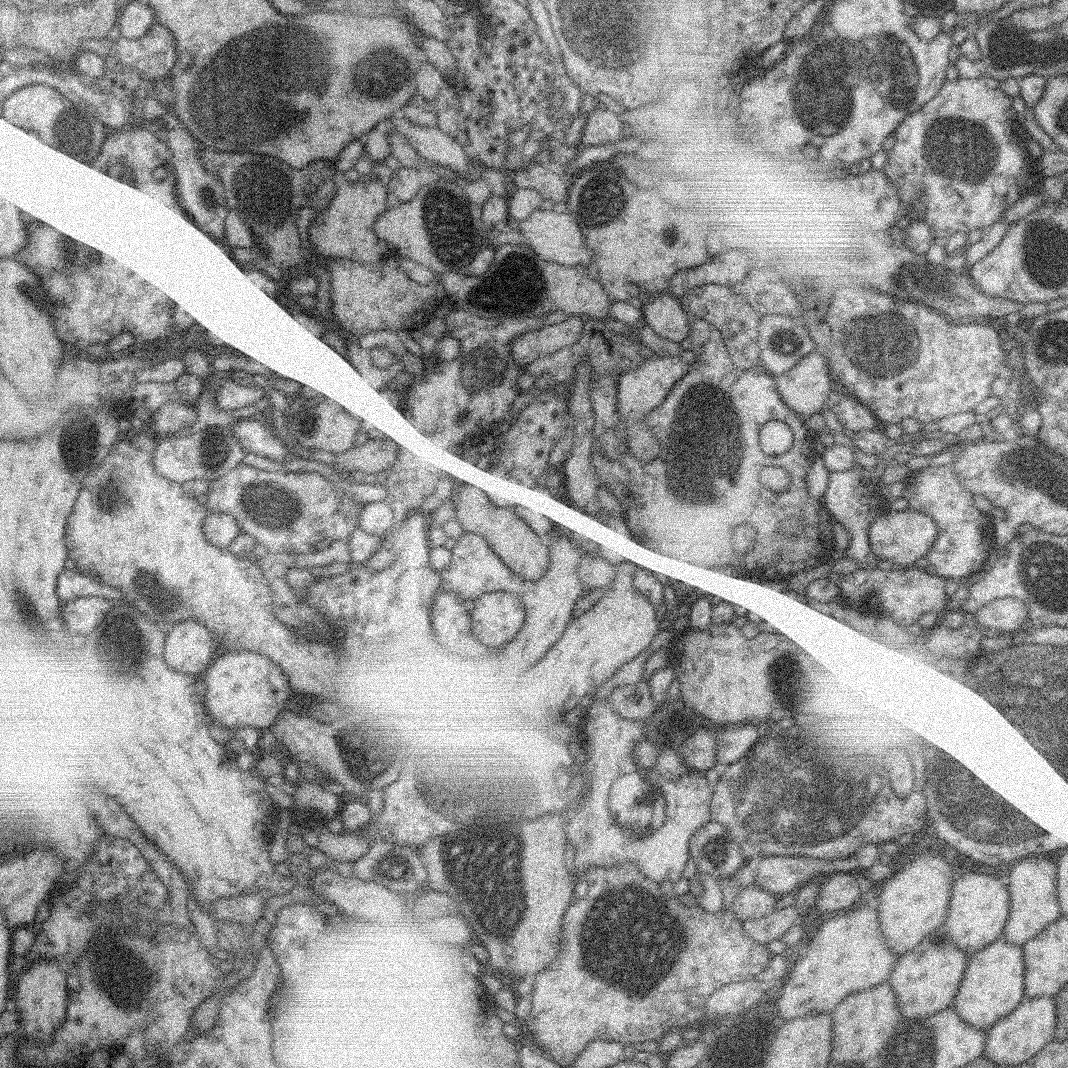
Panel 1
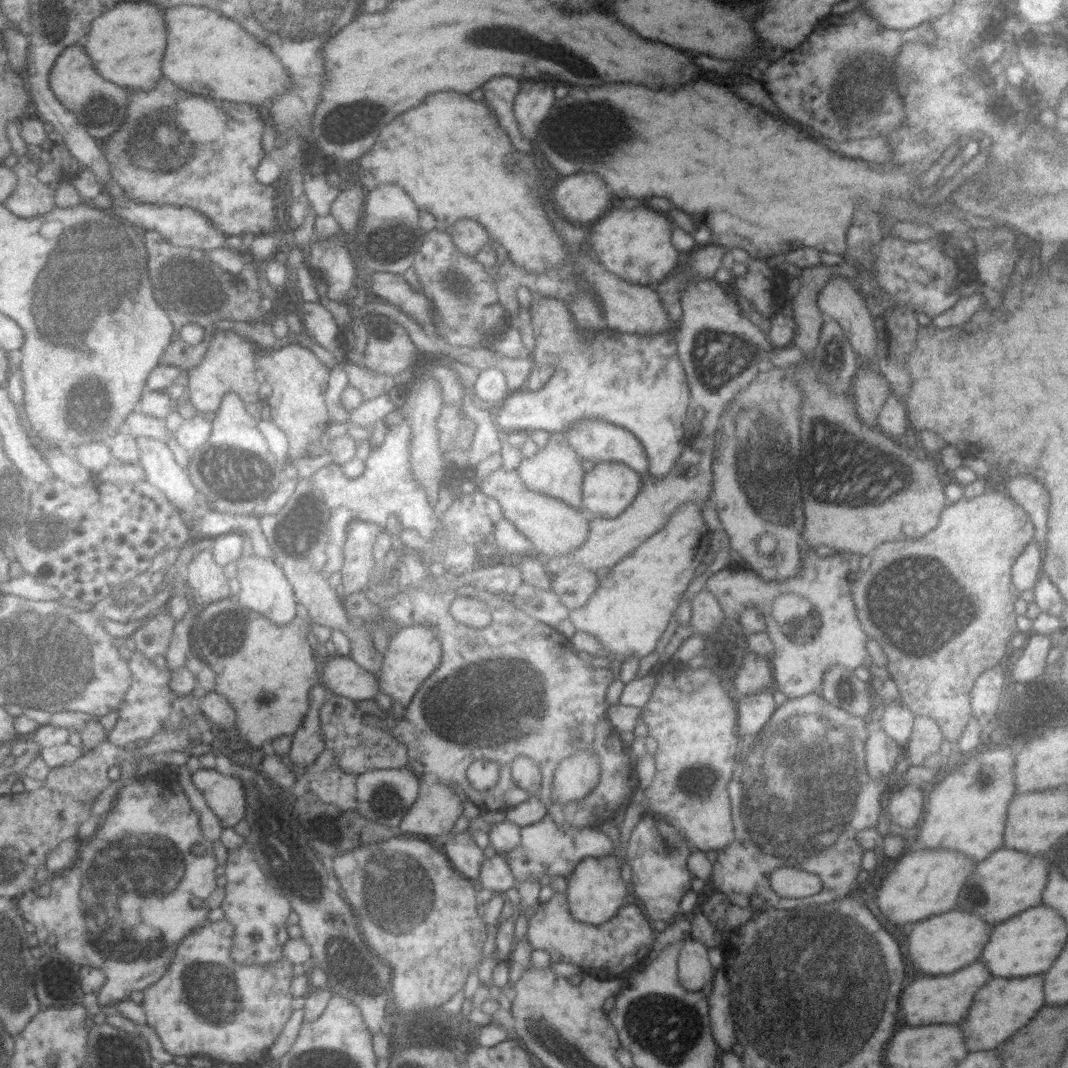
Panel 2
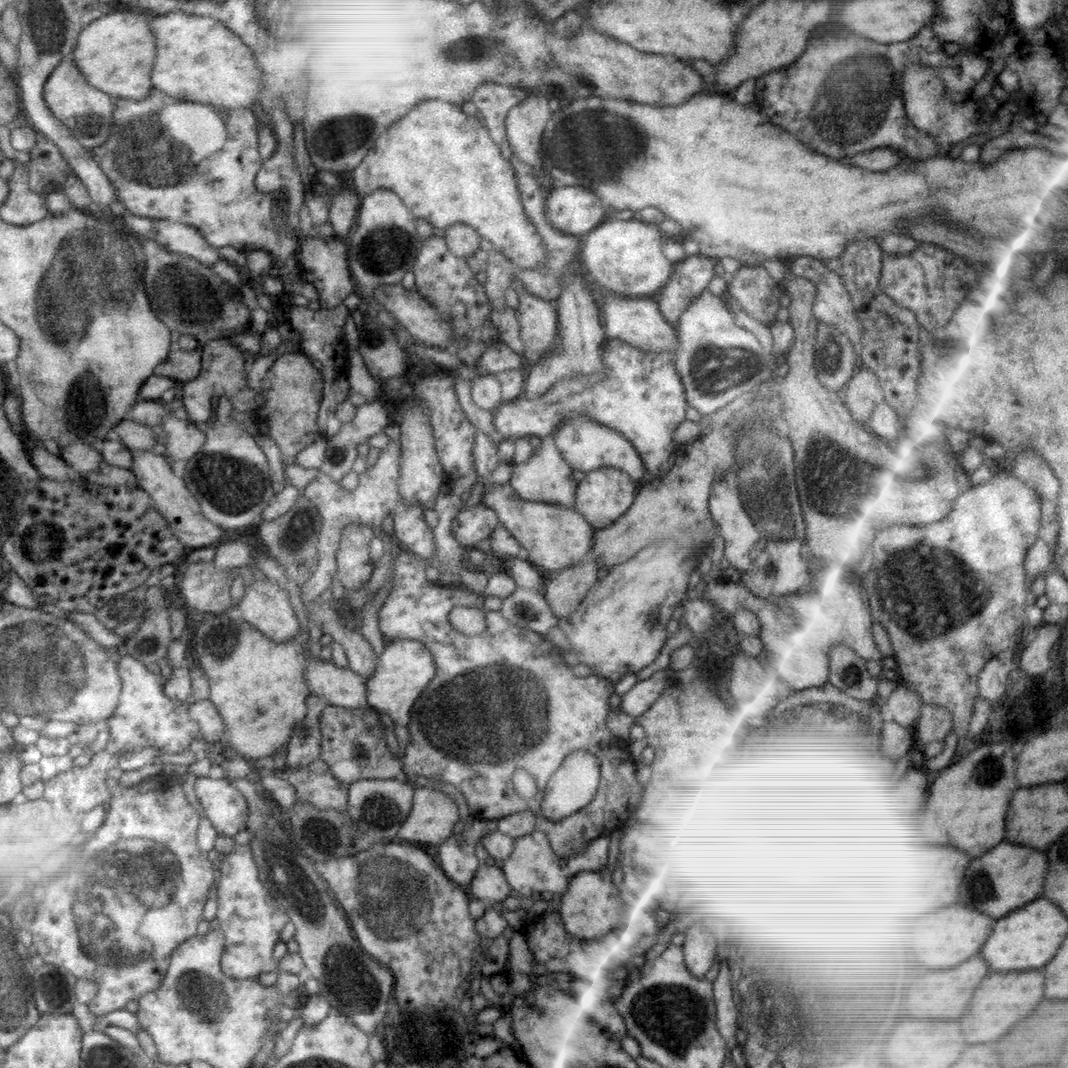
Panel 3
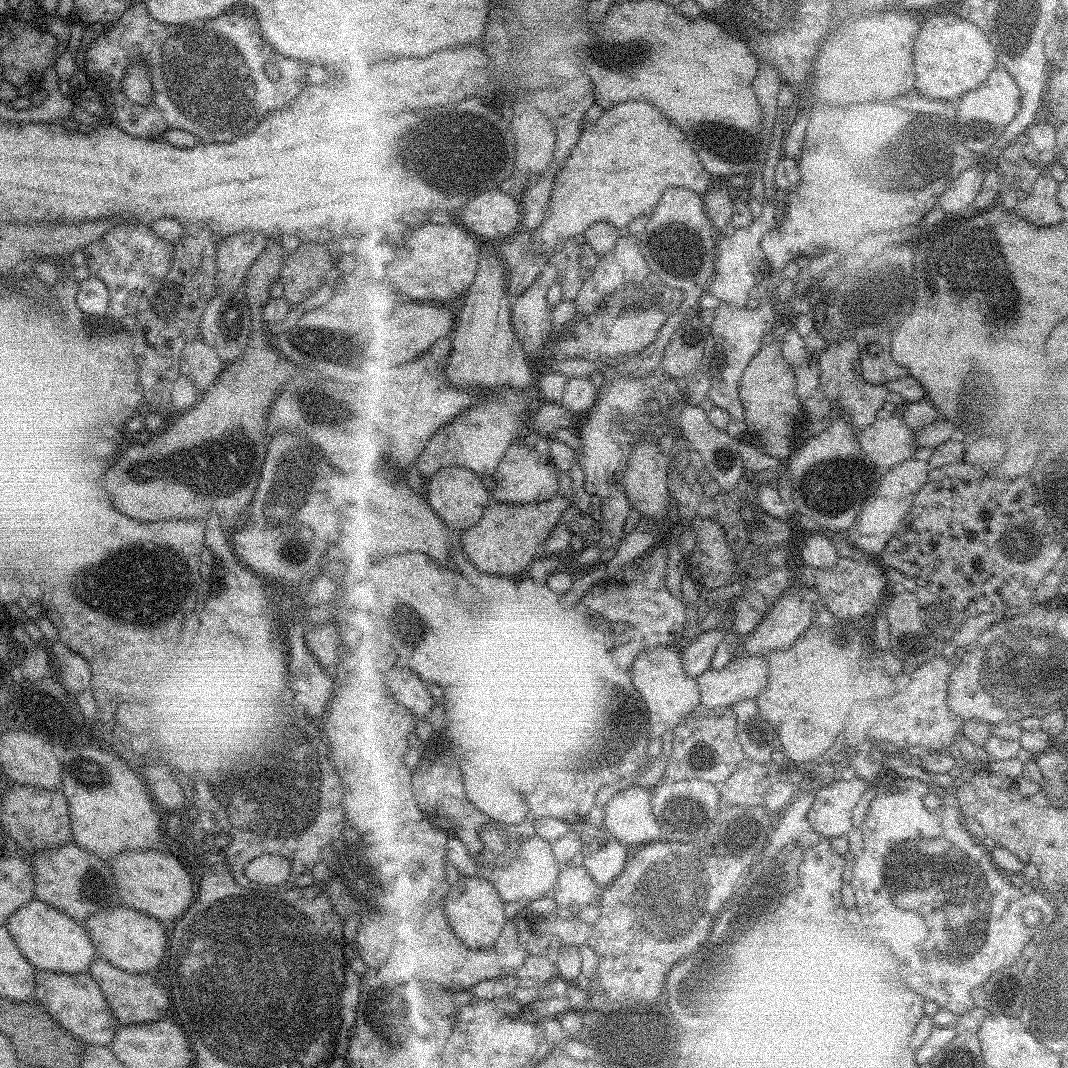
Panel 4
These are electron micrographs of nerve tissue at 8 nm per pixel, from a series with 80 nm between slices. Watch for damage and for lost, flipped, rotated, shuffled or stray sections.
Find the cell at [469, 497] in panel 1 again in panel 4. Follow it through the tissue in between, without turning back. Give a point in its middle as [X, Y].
[508, 539]

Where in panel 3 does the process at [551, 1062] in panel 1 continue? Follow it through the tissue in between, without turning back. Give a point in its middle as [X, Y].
[1029, 467]

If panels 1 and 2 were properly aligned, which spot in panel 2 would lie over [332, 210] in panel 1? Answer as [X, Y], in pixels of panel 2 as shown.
[212, 355]

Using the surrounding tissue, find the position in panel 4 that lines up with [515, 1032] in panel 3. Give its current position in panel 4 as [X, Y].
[548, 1034]

